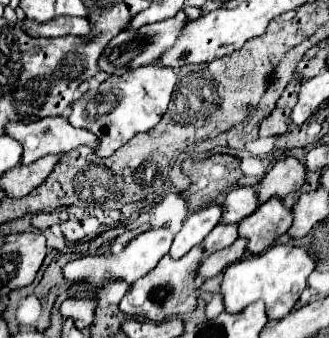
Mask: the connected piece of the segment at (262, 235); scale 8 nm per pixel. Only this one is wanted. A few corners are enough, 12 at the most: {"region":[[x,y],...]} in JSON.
{"region":[[268,199],[238,223],[258,255],[290,229],[290,209]]}

